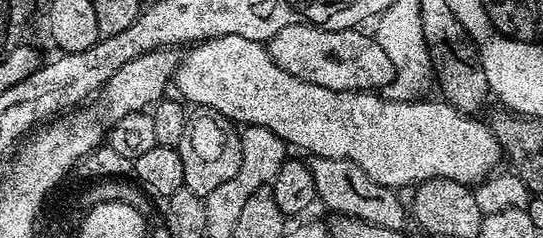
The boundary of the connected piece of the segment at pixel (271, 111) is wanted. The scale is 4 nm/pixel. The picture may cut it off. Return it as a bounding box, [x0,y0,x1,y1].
[174,37,502,189]

